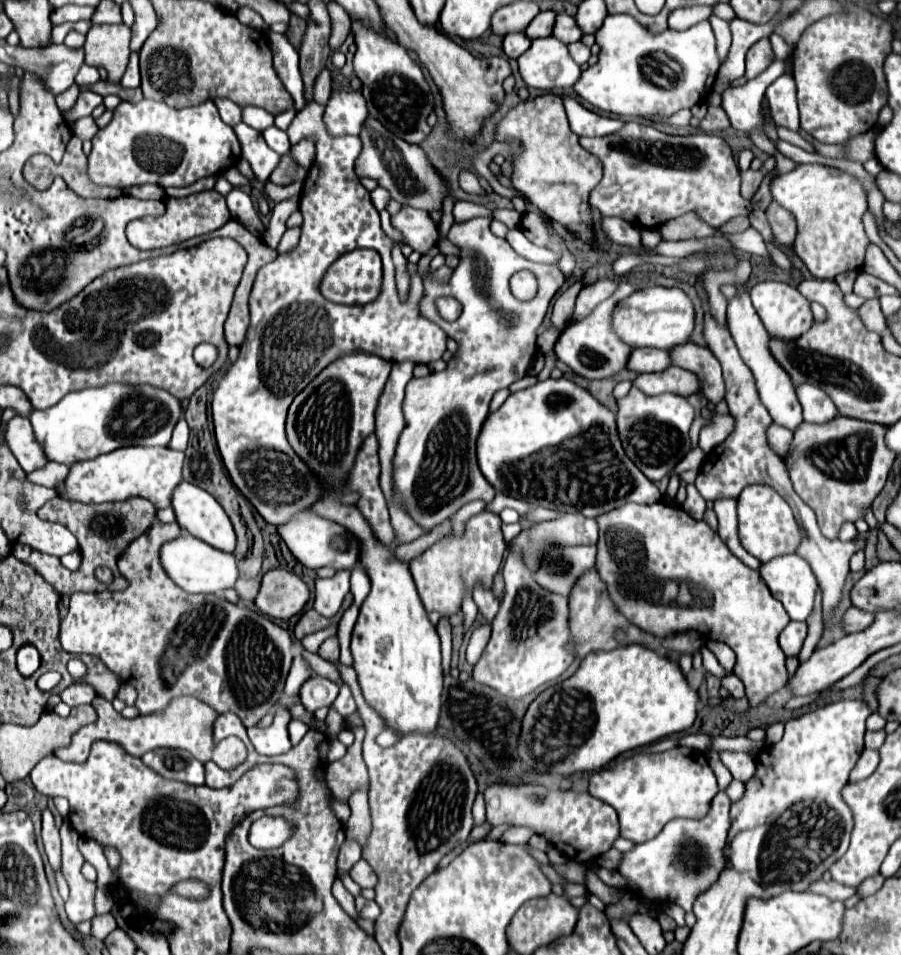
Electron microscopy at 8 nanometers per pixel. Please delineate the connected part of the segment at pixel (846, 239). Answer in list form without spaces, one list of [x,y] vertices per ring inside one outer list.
[[[818,163],[796,165],[790,173],[776,177],[770,191],[772,197],[796,217],[798,235],[794,251],[816,279],[834,279],[844,271],[864,265],[864,251],[870,243],[862,225],[862,217],[868,211],[868,195],[860,179]]]

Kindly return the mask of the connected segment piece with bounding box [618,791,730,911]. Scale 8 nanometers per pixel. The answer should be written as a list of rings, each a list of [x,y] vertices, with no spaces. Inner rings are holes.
[[[718,791],[712,799],[710,813],[704,819],[672,819],[658,837],[636,845],[630,853],[624,853],[618,871],[630,881],[632,889],[646,899],[670,901],[680,905],[684,911],[690,911],[694,897],[704,893],[726,865],[722,853],[729,829],[730,799],[724,791]]]

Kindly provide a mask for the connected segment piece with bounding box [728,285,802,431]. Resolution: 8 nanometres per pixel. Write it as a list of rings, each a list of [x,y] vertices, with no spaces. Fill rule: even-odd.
[[[738,285],[738,295],[734,299],[730,299],[730,305],[728,305],[728,327],[730,327],[730,333],[740,349],[740,355],[744,359],[744,363],[752,369],[754,377],[756,377],[756,385],[758,385],[758,393],[760,393],[760,399],[764,403],[764,407],[768,409],[768,413],[772,415],[774,423],[782,425],[782,427],[788,427],[790,431],[796,431],[802,423],[802,409],[800,409],[800,403],[798,403],[798,397],[794,393],[794,385],[792,385],[792,379],[788,377],[788,373],[780,367],[780,363],[774,359],[774,355],[770,353],[770,347],[768,347],[768,333],[750,301],[750,295],[744,291],[742,285]]]

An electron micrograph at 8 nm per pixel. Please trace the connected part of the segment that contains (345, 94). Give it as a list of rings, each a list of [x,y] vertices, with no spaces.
[[[330,69],[330,79],[338,85],[326,103],[324,125],[328,135],[358,135],[364,119],[368,117],[366,99],[360,89],[352,89],[350,79],[342,71]]]

